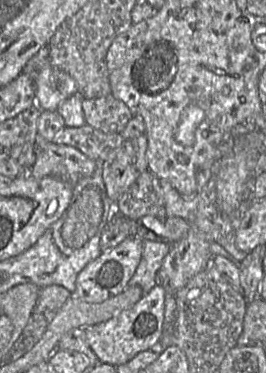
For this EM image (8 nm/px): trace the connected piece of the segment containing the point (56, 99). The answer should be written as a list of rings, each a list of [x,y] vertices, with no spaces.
[[[45,45],[27,62],[23,72],[35,81],[37,105],[42,110],[56,110],[63,101],[79,92],[76,81],[68,73],[52,67],[48,56],[49,47]]]

